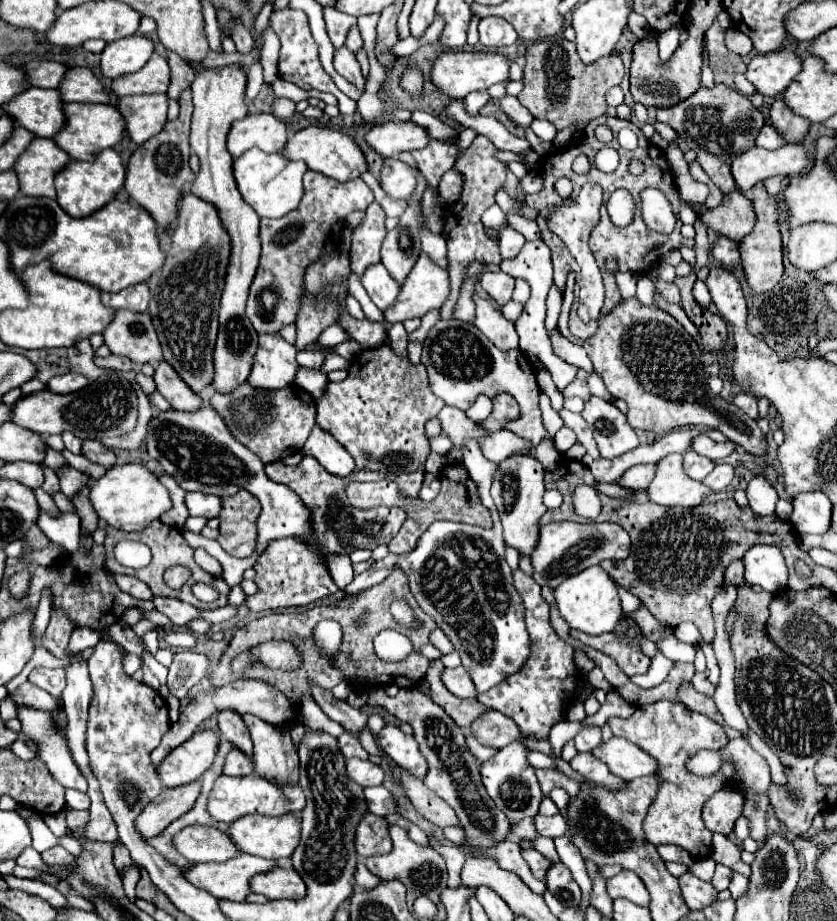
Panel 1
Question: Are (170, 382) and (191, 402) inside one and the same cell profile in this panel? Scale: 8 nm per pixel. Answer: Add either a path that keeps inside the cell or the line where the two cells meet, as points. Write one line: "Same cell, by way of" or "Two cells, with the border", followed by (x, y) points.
Same cell, by way of (182, 391)

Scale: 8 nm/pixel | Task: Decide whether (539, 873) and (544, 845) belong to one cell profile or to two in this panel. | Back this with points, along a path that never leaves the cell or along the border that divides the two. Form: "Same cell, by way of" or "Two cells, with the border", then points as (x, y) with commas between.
Two cells, with the border (533, 847), (537, 851), (539, 851), (539, 853), (542, 853), (552, 864)

